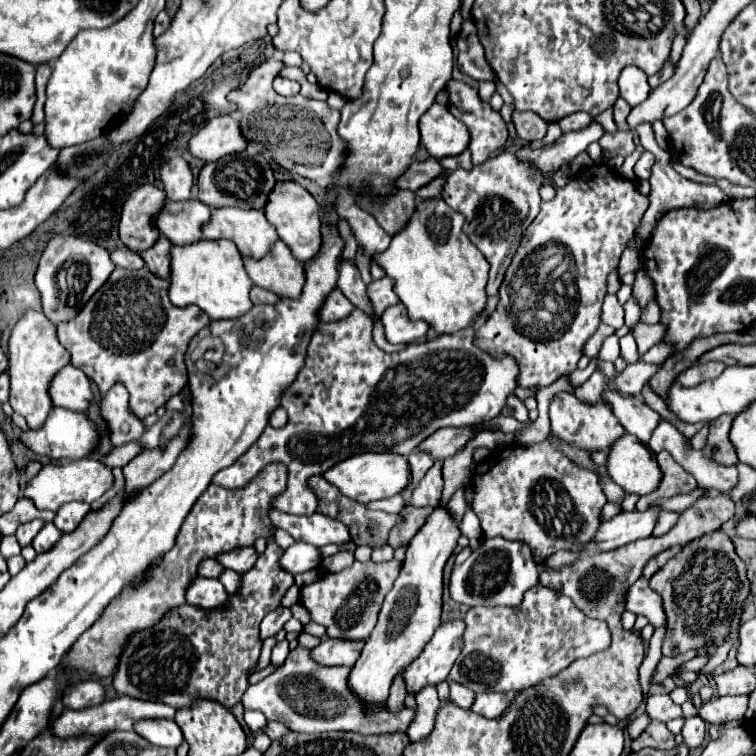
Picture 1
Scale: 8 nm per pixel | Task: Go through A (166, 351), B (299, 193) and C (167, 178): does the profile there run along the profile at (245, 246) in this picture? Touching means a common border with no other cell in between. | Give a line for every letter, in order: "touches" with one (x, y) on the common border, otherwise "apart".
A: apart
B: touches (270, 223)
C: apart

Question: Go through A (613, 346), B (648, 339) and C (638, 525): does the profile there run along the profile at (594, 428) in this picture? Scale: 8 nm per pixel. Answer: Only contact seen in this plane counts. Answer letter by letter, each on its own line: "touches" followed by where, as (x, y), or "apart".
A: apart
B: apart
C: apart

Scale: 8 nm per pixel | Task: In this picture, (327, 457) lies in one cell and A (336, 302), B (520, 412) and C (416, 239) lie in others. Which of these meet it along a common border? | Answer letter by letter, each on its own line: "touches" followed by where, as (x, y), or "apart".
A: touches (337, 319)
B: touches (504, 405)
C: touches (457, 331)

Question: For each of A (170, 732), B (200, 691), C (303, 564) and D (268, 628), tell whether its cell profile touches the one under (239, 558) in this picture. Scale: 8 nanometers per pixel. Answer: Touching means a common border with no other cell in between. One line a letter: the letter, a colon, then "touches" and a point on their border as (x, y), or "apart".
A: apart
B: touches (253, 566)
C: apart
D: apart

